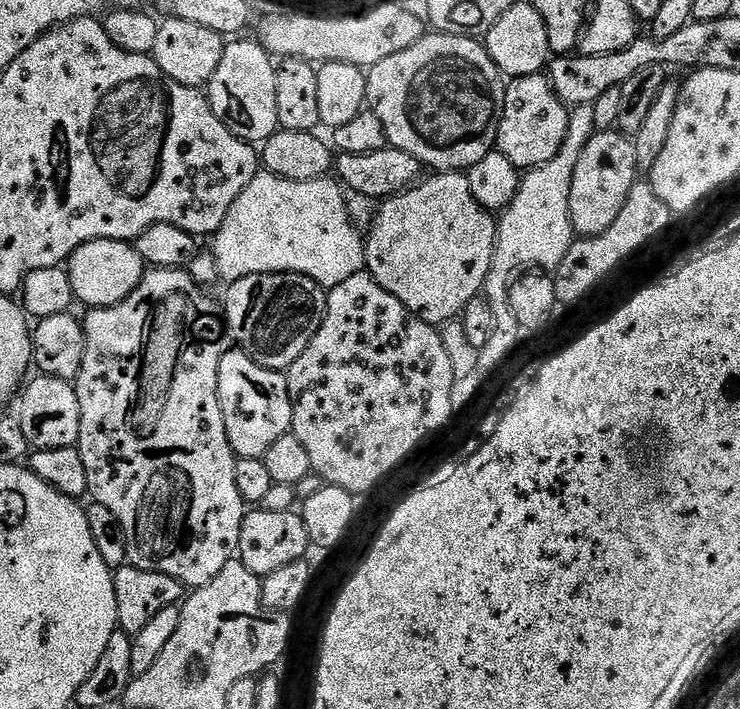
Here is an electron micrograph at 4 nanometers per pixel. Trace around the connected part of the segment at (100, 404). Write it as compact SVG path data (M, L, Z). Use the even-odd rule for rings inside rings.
M152 268L145 271L142 282L121 304L113 308L91 309L82 321L86 334L86 354L82 358L82 370L74 381L80 407L78 447L82 454L82 463L86 465L86 482L91 499L102 506L110 506L118 522L122 522L122 530L128 543L128 564L131 567L170 574L170 578L174 578L188 590L214 582L214 578L222 574L222 566L226 566L239 553L246 505L242 494L238 492L238 481L234 478L237 459L263 460L266 450L270 450L270 446L274 446L278 438L289 435L292 431L292 399L287 375L283 371L254 362L254 358L243 350L228 352L230 340L226 335L221 305L217 301L215 304L207 294L209 293L197 285L191 274L183 268Z

